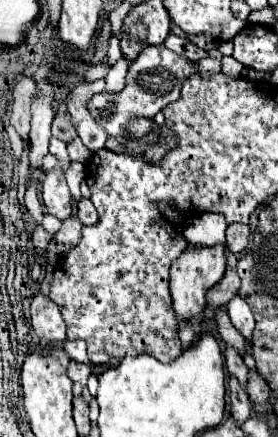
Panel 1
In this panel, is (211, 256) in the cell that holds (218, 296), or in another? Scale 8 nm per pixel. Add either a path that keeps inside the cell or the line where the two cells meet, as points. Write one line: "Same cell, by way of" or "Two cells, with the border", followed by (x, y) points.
Two cells, with the border (205, 309), (205, 297), (208, 293), (208, 290), (210, 290), (210, 288), (213, 288), (224, 277), (224, 274), (226, 273), (227, 252)

